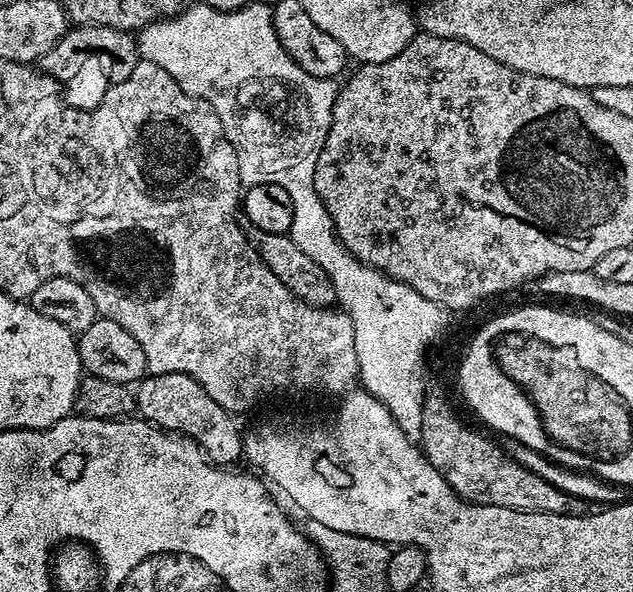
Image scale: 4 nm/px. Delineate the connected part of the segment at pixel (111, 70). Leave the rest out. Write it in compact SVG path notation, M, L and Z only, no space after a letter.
M80 25L67 28L52 51L41 57L40 69L55 82L66 84L67 91L74 93L77 108L95 109L110 88L116 83L124 83L124 79L136 71L139 60L138 43L133 32L99 25Z

